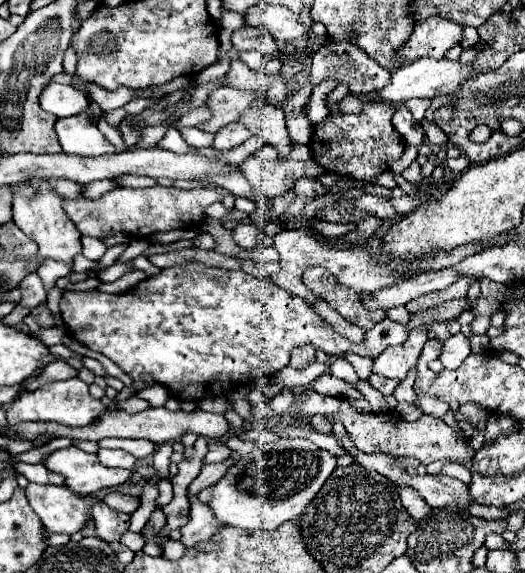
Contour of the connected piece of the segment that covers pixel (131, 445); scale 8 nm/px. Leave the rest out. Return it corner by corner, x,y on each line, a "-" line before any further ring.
106,438
106,440
100,440
98,444
100,444
100,448
126,450
136,458
144,458
144,456
148,456
148,454
152,454
156,450
154,442
148,442
148,440
114,440
114,438

